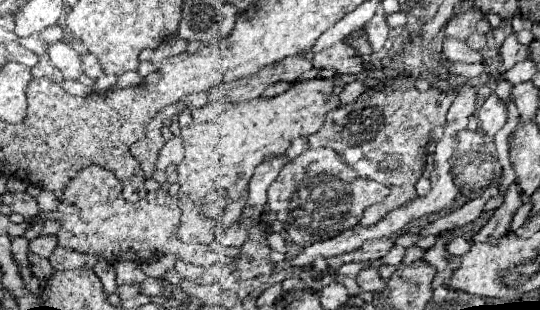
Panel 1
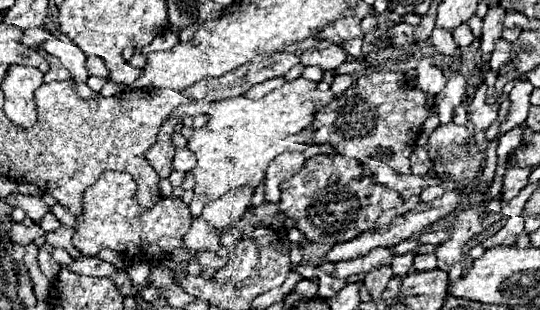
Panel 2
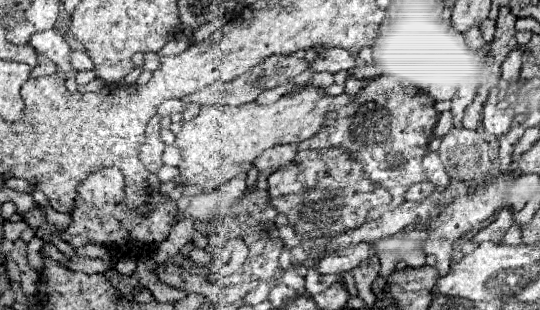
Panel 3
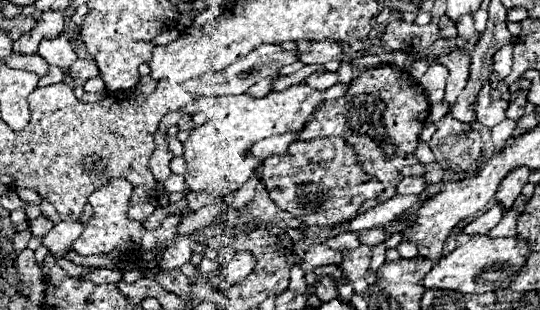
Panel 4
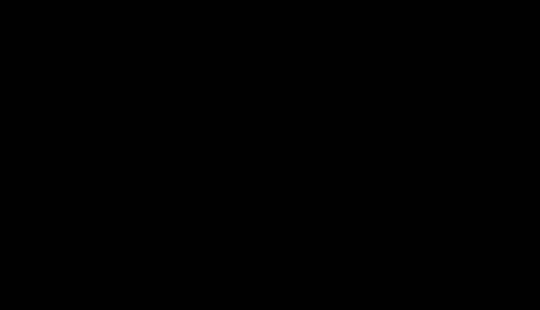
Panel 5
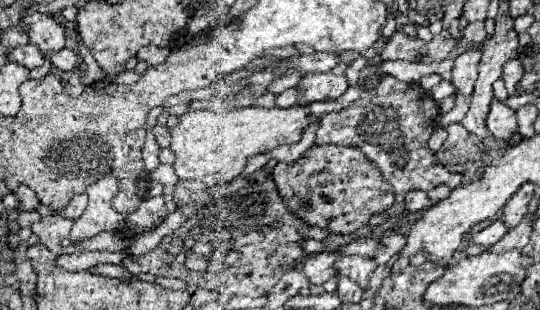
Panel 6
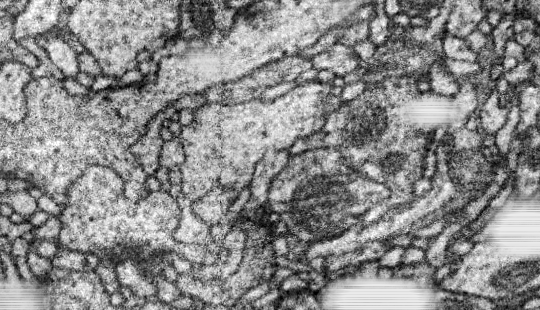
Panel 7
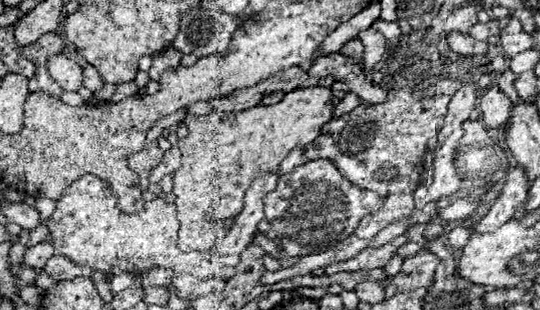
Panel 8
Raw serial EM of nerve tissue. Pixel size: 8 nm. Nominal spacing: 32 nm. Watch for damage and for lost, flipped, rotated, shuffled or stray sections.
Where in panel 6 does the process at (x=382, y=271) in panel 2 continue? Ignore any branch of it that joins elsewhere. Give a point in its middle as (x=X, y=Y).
(x=358, y=269)

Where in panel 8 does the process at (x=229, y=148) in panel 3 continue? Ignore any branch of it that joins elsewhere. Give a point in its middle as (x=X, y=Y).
(x=225, y=152)

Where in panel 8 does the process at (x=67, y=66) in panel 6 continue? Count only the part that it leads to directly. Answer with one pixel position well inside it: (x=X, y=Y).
(x=92, y=79)

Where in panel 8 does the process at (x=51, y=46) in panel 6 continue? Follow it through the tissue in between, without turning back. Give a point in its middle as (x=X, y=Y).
(x=67, y=73)

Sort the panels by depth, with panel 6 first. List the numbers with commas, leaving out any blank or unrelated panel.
6, 4, 3, 2, 7, 1, 8

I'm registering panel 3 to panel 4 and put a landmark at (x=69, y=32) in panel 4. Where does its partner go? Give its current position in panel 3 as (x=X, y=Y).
(x=61, y=23)

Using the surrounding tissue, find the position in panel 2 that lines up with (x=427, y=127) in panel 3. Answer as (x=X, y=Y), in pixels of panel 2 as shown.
(x=415, y=122)

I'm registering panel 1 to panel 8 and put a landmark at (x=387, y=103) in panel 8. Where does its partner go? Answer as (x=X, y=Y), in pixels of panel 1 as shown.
(x=390, y=93)

